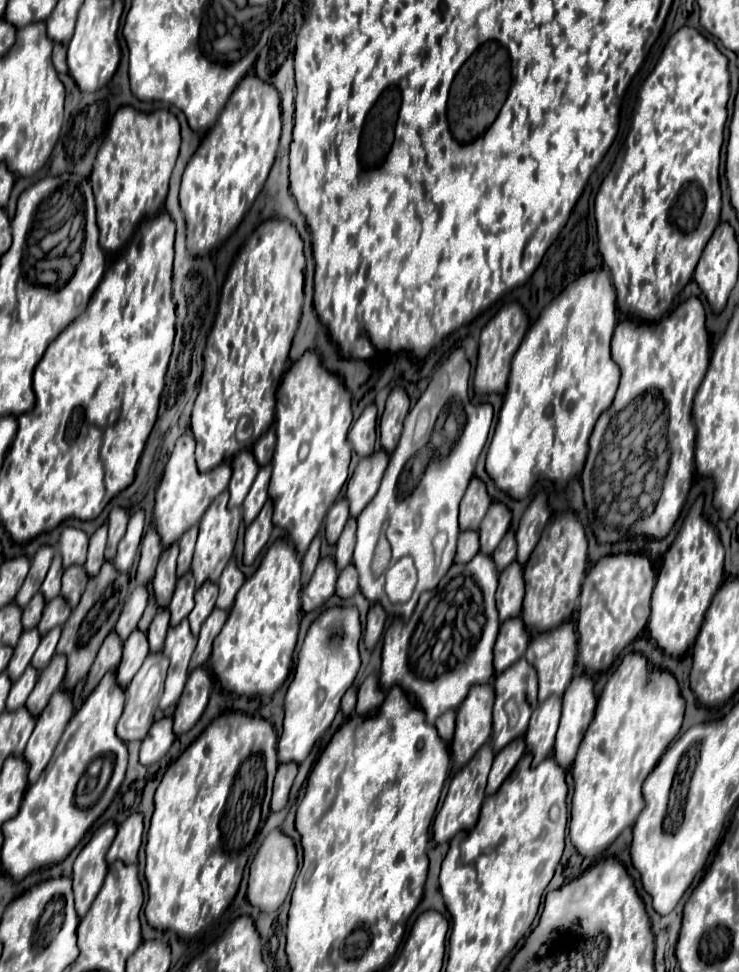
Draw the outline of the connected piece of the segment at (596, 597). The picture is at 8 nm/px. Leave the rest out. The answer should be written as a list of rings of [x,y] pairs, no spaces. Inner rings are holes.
[[[609,554],[591,566],[583,582],[577,618],[579,658],[587,668],[605,672],[619,652],[645,630],[653,586],[655,570],[643,554]]]

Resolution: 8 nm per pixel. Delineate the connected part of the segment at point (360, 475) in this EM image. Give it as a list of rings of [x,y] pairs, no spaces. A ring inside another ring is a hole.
[[[377,450],[371,456],[365,456],[359,460],[353,476],[347,482],[347,500],[351,504],[351,516],[357,518],[359,512],[367,506],[367,502],[375,496],[383,472],[387,468],[389,454],[385,450]]]

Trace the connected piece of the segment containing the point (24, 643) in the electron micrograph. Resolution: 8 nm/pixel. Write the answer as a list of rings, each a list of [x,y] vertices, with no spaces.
[[[31,628],[31,630],[23,630],[17,646],[15,646],[15,652],[13,652],[13,658],[7,666],[7,674],[11,680],[17,680],[23,670],[27,668],[27,664],[31,662],[33,654],[35,654],[35,648],[39,646],[39,640],[41,640],[41,634],[37,632],[37,628]]]

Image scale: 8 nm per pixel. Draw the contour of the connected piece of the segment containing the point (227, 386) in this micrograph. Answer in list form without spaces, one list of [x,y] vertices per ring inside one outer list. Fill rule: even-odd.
[[[275,218],[275,222],[263,222],[237,254],[221,290],[215,324],[207,336],[207,346],[203,352],[203,376],[191,414],[190,429],[197,442],[195,456],[199,472],[207,472],[221,462],[229,462],[241,450],[241,444],[235,438],[235,426],[240,418],[246,416],[250,419],[255,438],[259,438],[273,422],[275,390],[285,372],[291,340],[303,306],[303,270],[303,240],[291,222],[279,218]]]

